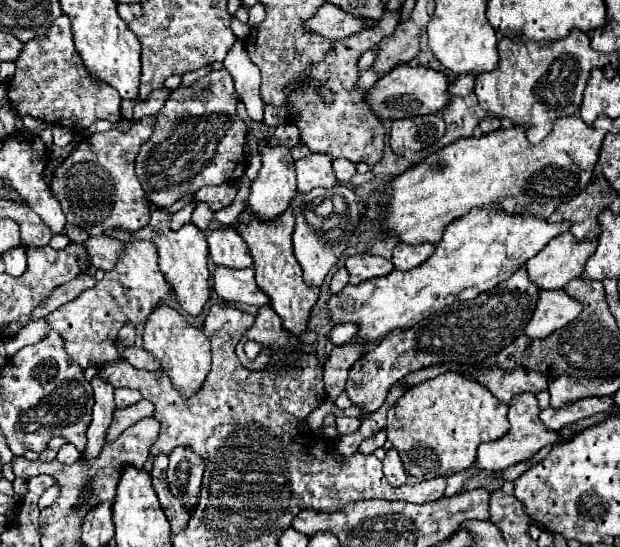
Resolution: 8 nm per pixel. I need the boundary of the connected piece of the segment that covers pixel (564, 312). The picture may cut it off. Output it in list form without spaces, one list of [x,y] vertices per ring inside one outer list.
[[[542,290],[532,320],[526,326],[530,338],[546,338],[554,330],[564,328],[582,312],[582,302],[566,294],[566,290]]]

